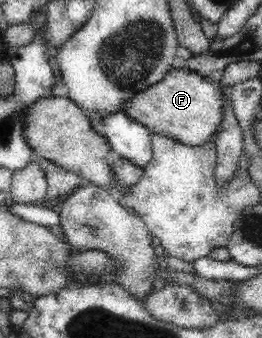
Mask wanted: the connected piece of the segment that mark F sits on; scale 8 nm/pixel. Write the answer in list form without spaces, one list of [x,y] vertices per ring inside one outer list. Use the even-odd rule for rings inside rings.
[[[175,69],[146,90],[135,94],[122,107],[131,119],[142,123],[155,134],[161,134],[189,147],[213,142],[218,134],[224,110],[224,88],[207,78],[187,70]]]

